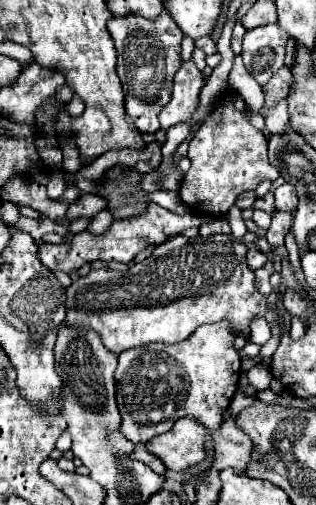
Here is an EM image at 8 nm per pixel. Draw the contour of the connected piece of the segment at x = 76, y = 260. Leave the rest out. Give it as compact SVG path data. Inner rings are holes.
M157 203L149 205L149 211L145 211L145 215L139 215L137 219L125 219L121 223L113 221L111 227L101 233L95 235L91 231L83 231L71 237L69 243L61 243L61 245L51 245L51 243L41 243L41 263L45 263L45 267L49 267L49 271L63 271L63 273L71 273L77 271L79 267L83 267L85 263L93 263L93 261L121 261L121 263L129 263L139 251L143 251L147 245L159 245L163 241L167 241L171 235L181 233L183 229L191 227L199 228L203 223L211 221L210 217L202 217L194 213L187 215L175 215L167 209L163 209Z

